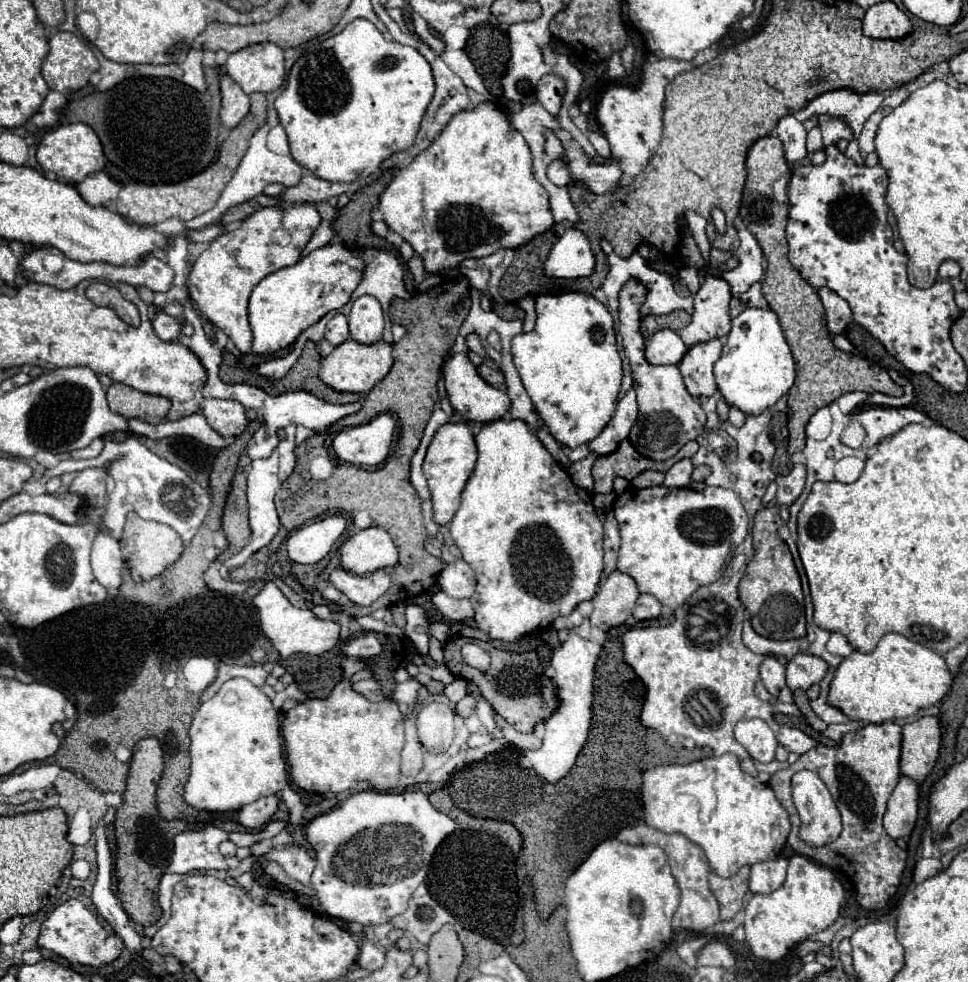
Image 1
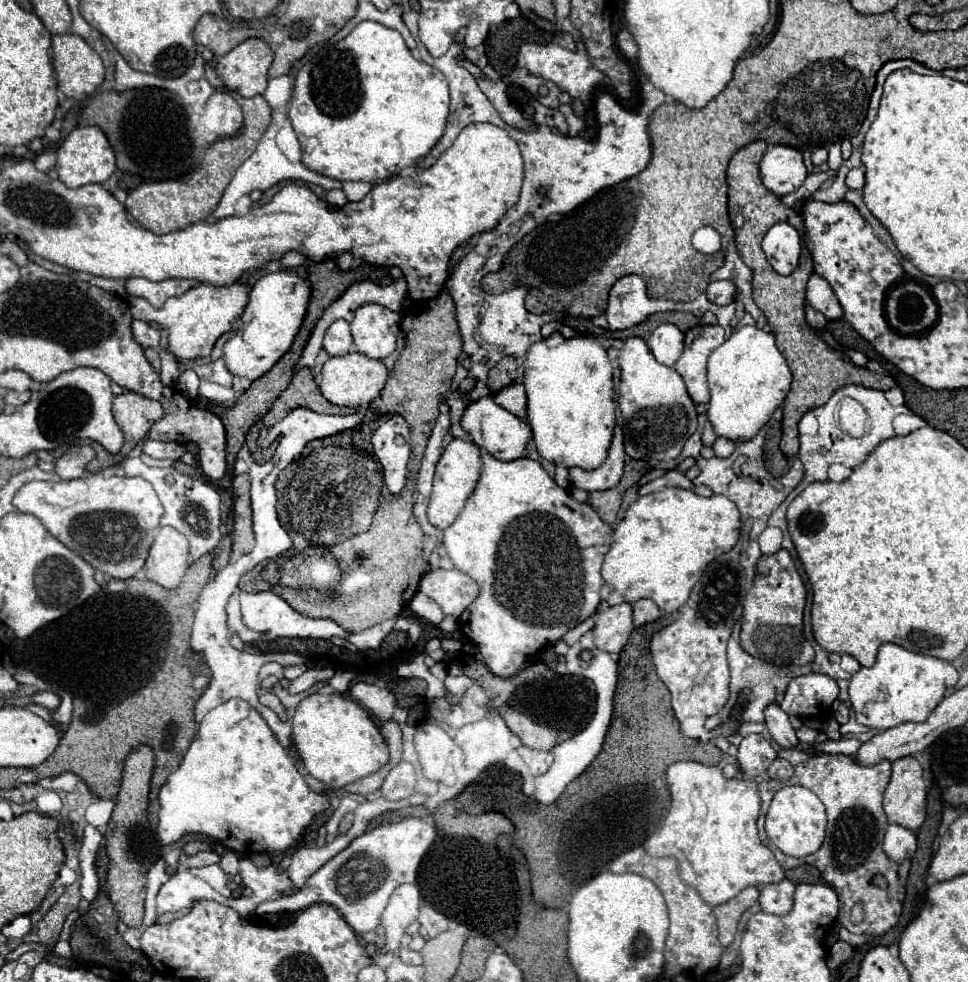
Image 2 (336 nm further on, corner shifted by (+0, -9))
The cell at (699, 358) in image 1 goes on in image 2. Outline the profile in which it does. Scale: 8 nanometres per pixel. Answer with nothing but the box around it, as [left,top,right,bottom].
[675,325,725,403]

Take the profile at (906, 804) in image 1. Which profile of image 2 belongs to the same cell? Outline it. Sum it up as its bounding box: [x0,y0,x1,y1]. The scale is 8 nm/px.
[883,825,917,863]

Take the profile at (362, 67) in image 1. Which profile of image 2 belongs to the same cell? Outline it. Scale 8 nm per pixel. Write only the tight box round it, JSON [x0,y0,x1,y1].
[289,21,449,183]

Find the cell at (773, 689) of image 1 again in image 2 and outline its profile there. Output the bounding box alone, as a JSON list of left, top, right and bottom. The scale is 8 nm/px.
[765,703,799,749]

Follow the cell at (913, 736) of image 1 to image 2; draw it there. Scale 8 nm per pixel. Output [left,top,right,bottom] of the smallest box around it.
[883,757,927,831]

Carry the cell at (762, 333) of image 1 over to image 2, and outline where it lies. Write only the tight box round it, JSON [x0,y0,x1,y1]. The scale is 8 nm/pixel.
[707,327,791,441]

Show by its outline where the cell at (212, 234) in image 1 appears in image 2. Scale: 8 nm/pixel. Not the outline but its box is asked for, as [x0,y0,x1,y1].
[279,251,305,269]

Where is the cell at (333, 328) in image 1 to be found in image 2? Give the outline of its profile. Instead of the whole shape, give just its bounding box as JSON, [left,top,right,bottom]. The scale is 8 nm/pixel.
[323,319,353,355]

